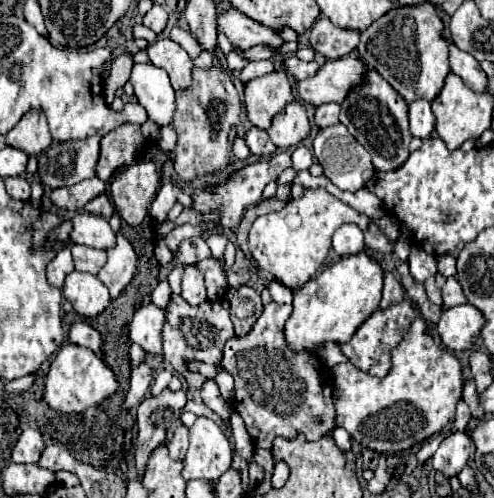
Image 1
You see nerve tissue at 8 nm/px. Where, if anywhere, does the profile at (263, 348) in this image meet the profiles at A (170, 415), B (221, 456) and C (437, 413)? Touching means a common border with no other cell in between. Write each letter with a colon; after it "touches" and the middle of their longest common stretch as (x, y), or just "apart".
A: apart
B: apart
C: touches (332, 394)

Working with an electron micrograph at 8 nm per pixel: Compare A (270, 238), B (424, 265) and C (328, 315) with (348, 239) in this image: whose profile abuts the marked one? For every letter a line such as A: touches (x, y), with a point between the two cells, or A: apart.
A: touches (338, 227)
B: apart
C: touches (351, 254)

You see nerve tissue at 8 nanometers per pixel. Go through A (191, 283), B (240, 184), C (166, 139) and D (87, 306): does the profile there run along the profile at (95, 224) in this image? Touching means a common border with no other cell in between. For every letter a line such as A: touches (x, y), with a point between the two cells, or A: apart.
A: apart
B: apart
C: apart
D: apart

